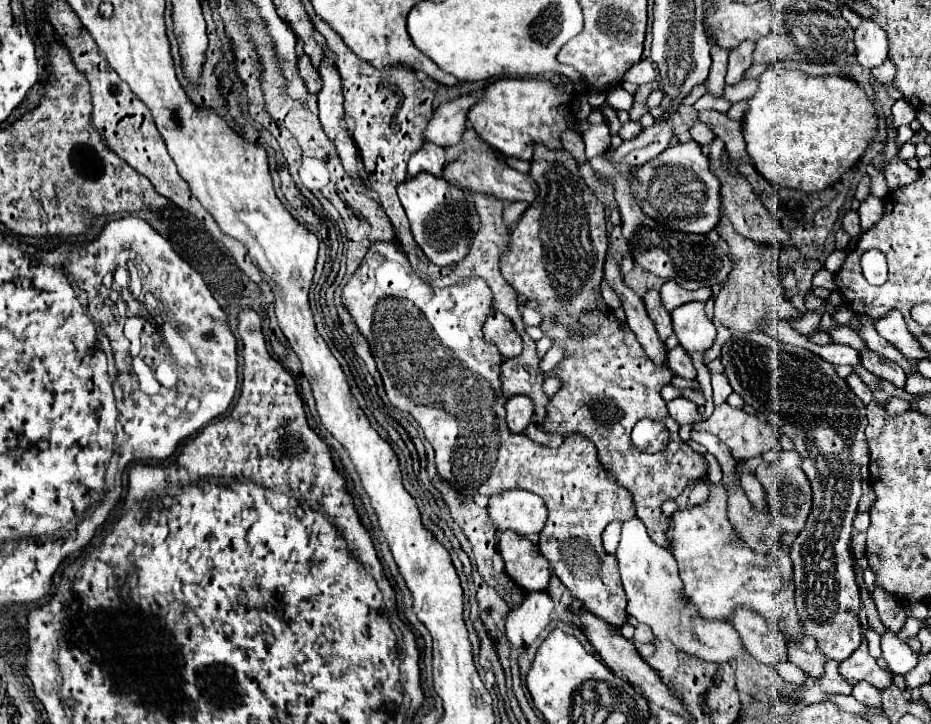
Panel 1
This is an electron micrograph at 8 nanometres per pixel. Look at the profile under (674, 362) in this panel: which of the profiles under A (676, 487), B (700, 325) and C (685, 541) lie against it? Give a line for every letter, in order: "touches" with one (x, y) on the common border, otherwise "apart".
A: touches (670, 368)
B: touches (683, 349)
C: apart

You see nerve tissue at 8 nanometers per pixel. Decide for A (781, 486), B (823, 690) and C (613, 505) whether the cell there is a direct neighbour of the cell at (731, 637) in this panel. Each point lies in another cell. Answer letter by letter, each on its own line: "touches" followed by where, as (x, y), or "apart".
A: apart
B: apart
C: touches (621, 584)

